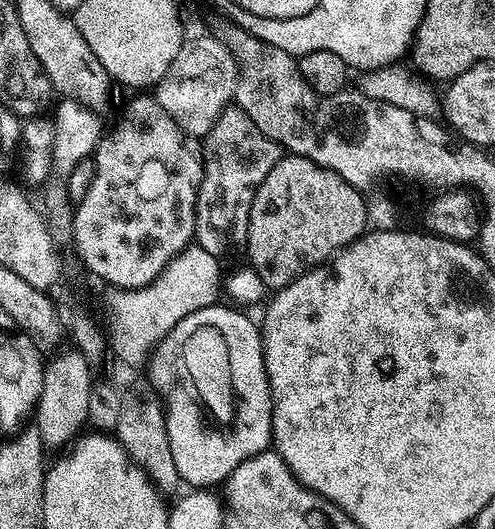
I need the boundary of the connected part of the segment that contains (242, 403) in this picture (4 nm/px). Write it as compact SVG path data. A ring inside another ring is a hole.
M222 304L209 305L184 319L180 319L180 323L176 323L176 327L172 327L172 331L168 331L168 335L154 346L148 357L148 365L150 363L150 381L148 381L148 385L149 388L158 394L164 406L168 443L172 447L172 459L176 459L178 476L185 484L187 481L190 484L187 486L190 487L221 486L235 467L258 453L267 452L268 446L272 441L270 436L272 431L272 401L270 399L270 384L266 379L266 368L262 359L262 336L259 326L256 324L255 318L253 321L252 318L245 317L240 311L242 310L241 308L234 307L236 309L229 309L228 306Z

